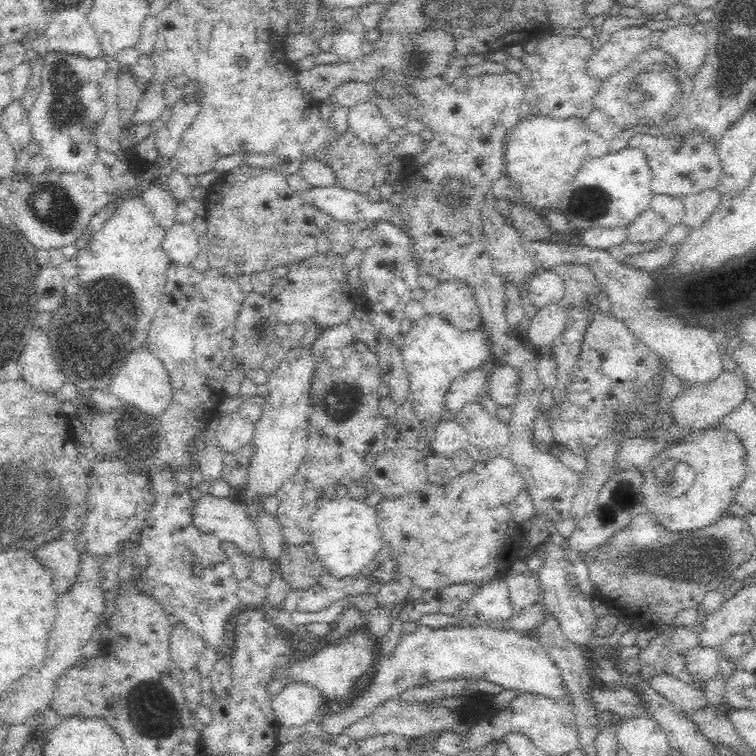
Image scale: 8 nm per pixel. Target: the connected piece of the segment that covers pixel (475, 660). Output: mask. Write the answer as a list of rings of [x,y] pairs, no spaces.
[[[422,624],[412,634],[403,632],[402,638],[391,655],[378,654],[375,675],[366,689],[356,696],[340,714],[328,713],[318,720],[323,731],[340,735],[346,726],[368,717],[386,700],[398,699],[408,688],[420,687],[434,681],[462,679],[488,680],[504,690],[520,690],[561,700],[570,705],[570,696],[562,680],[560,669],[537,640],[536,636],[522,636],[518,630],[501,631],[488,625],[448,626],[432,630]]]

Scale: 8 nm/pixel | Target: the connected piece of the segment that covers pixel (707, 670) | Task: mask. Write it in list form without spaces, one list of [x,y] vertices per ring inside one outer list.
[[[699,645],[684,655],[685,667],[690,673],[690,678],[692,677],[692,680],[694,680],[694,685],[691,686],[704,692],[704,689],[702,689],[704,682],[719,672],[720,655],[719,649],[703,648]]]

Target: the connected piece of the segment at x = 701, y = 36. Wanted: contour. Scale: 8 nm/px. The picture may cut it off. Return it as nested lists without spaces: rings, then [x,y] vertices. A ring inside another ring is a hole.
[[[683,23],[667,28],[659,40],[660,48],[693,80],[707,57],[708,43],[705,33],[700,33],[691,25]]]

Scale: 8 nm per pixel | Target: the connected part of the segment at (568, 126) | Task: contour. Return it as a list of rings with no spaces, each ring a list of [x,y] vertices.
[[[536,112],[521,118],[513,126],[508,132],[504,150],[504,175],[520,190],[524,202],[545,213],[550,208],[556,208],[564,198],[564,192],[568,192],[568,184],[586,160],[600,158],[610,152],[608,144],[582,120],[554,120]]]

